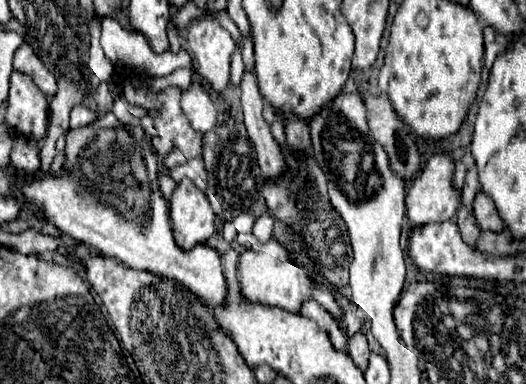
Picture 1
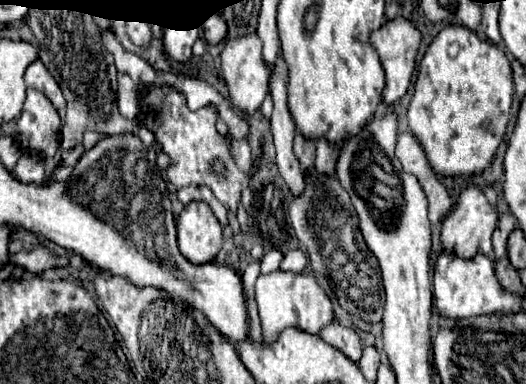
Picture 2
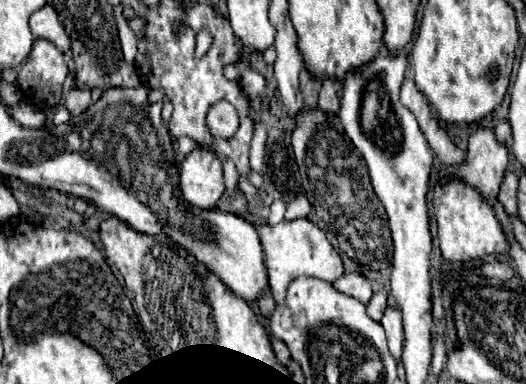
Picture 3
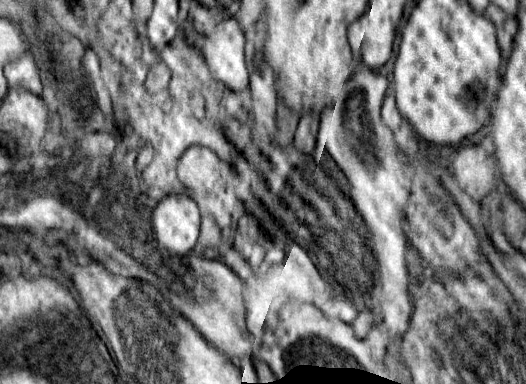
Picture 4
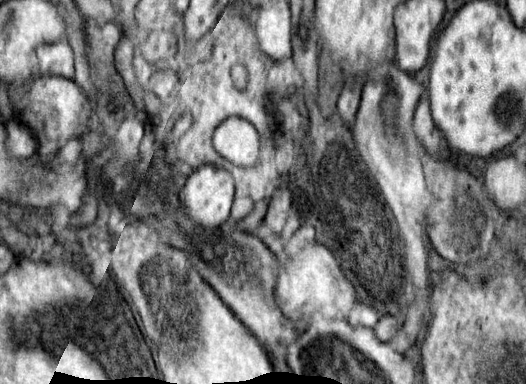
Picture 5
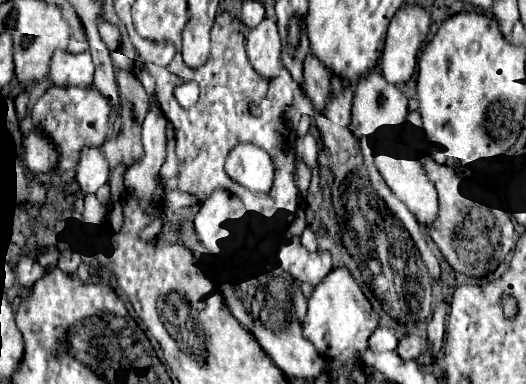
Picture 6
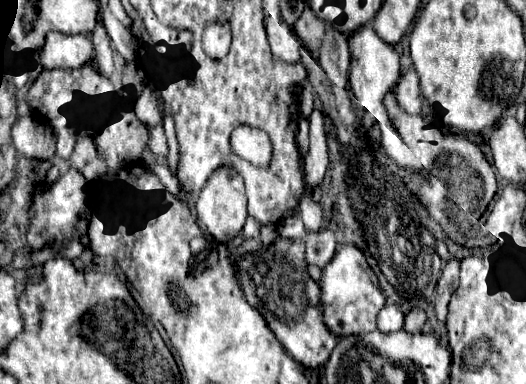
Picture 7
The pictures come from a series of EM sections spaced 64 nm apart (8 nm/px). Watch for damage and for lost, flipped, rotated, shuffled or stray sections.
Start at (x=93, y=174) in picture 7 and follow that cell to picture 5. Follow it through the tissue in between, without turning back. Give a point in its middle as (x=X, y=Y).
(x=69, y=154)

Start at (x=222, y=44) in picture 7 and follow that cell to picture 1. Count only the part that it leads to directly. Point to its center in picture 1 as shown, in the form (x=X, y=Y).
(x=148, y=9)

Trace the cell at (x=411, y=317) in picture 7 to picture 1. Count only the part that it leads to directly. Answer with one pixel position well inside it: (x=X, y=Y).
(x=360, y=352)

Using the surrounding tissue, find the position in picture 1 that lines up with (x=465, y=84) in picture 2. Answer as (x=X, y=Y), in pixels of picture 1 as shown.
(x=436, y=50)

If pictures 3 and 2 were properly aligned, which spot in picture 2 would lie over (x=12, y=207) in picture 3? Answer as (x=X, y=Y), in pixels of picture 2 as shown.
(x=8, y=262)

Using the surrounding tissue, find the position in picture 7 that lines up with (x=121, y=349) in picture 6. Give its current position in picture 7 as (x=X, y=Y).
(x=125, y=328)

